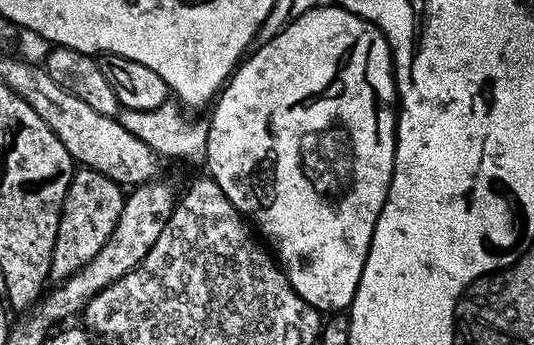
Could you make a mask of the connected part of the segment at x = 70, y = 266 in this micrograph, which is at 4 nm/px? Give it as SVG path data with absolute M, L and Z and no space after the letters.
M80 167L72 177L72 183L67 187L62 205L63 215L58 223L58 231L52 247L52 261L56 264L57 273L68 276L82 265L96 258L98 253L107 245L109 239L119 228L120 203L113 196L118 190L117 184L94 169Z

